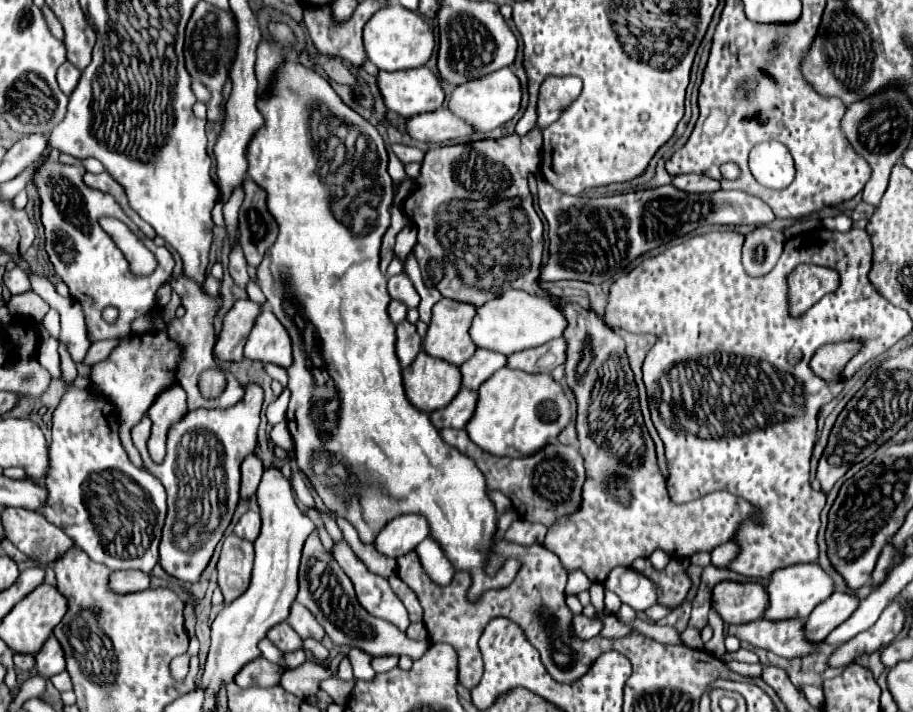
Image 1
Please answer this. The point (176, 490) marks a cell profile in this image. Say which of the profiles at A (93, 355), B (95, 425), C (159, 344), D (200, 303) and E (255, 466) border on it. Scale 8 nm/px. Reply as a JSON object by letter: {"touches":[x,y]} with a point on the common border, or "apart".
{"A":"apart","B":{"touches":[166,506]},"C":{"touches":[134,443]},"D":{"touches":[218,409]},"E":{"touches":[239,472]}}

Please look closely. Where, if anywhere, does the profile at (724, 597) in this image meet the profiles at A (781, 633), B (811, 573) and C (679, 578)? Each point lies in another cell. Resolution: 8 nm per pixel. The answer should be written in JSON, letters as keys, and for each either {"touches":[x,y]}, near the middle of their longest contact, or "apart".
{"A":{"touches":[745,622]},"B":{"touches":[767,599]},"C":"apart"}

